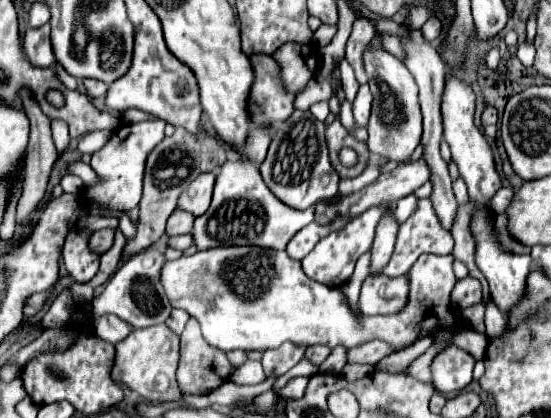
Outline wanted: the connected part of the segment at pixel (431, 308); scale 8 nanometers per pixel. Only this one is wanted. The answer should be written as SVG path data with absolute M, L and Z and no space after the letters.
M219 246L219 248L209 248L203 252L195 252L193 256L181 256L179 260L165 262L163 266L163 286L165 292L173 304L173 308L183 308L187 310L193 318L199 320L203 338L217 350L231 352L231 350L273 350L279 348L283 342L293 342L295 346L313 346L313 344L323 344L329 348L343 346L347 350L357 348L361 344L381 340L387 342L395 350L403 350L411 346L413 342L421 338L431 338L433 342L445 342L447 346L433 358L430 370L433 374L433 382L441 394L449 392L461 392L465 386L471 384L471 374L475 360L469 352L453 344L453 334L457 332L459 318L453 314L449 294L456 284L456 277L451 268L453 256L431 256L431 254L421 254L413 268L409 270L409 296L407 304L395 312L395 314L385 314L385 316L365 316L357 314L351 306L341 288L319 284L315 280L309 280L303 270L301 262L291 258L285 250L275 250L275 248L259 248L259 246Z

